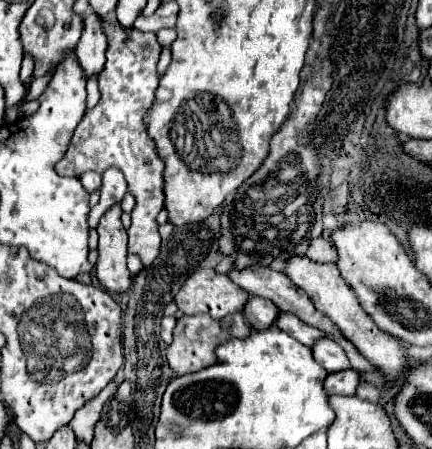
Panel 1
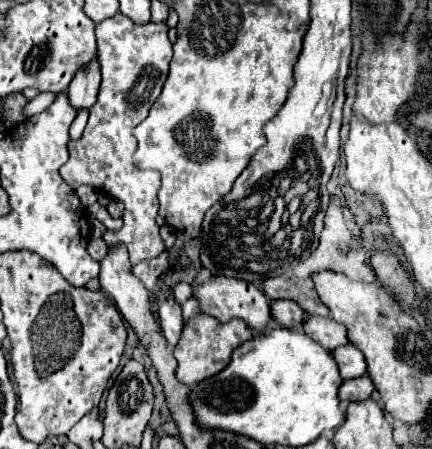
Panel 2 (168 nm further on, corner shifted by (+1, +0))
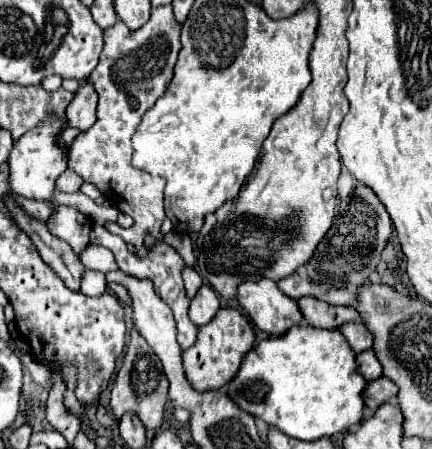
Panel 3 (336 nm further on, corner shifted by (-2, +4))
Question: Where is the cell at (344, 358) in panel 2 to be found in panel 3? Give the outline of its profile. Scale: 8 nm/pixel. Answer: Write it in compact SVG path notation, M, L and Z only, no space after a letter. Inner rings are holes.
M362 351L358 357L358 369L362 369L362 375L368 379L368 381L374 381L378 377L382 377L382 365L380 361L376 359L374 351Z

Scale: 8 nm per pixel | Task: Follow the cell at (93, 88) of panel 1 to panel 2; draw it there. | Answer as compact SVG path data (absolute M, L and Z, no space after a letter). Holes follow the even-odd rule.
M79 109L79 111L77 111L77 117L75 117L75 121L73 121L71 129L69 129L71 139L79 139L79 135L81 135L83 129L85 129L87 117L89 117L89 111L87 111L87 109Z

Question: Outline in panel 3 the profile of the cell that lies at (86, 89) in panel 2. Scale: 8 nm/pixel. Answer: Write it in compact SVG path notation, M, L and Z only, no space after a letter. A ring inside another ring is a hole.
M82 83L80 89L76 91L76 97L70 101L66 109L68 127L76 127L78 131L90 129L90 125L94 125L96 121L96 103L98 103L98 97L94 87L88 83Z

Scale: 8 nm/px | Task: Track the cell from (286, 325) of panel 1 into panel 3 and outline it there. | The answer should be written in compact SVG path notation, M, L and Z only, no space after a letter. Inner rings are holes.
M360 319L358 321L352 321L348 325L342 325L340 327L340 333L348 339L350 347L356 353L362 353L366 349L372 349L372 333L366 329L366 325Z

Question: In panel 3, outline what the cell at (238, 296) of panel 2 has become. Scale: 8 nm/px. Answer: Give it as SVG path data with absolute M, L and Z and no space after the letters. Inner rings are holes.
M270 279L242 283L236 299L250 315L250 321L272 337L284 335L290 327L302 323L304 319L296 301L286 297Z

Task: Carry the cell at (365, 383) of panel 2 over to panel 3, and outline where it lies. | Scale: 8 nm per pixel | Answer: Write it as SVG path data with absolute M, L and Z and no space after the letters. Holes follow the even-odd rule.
M380 377L376 381L370 381L368 387L366 387L366 393L364 393L366 407L376 411L382 403L386 403L392 397L396 397L396 393L398 393L398 387L388 377Z

